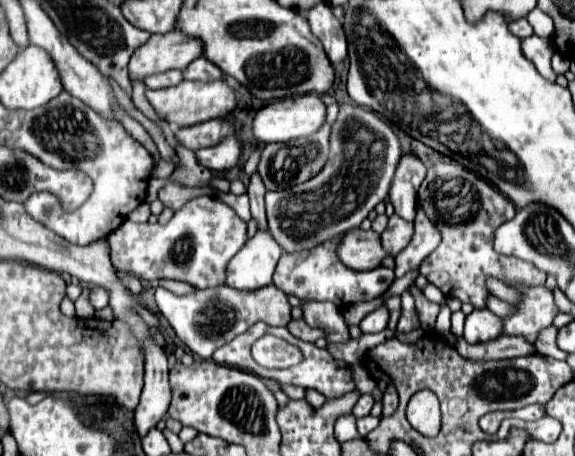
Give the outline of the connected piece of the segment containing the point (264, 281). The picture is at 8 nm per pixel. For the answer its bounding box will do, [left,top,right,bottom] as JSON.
[225,232,281,292]

